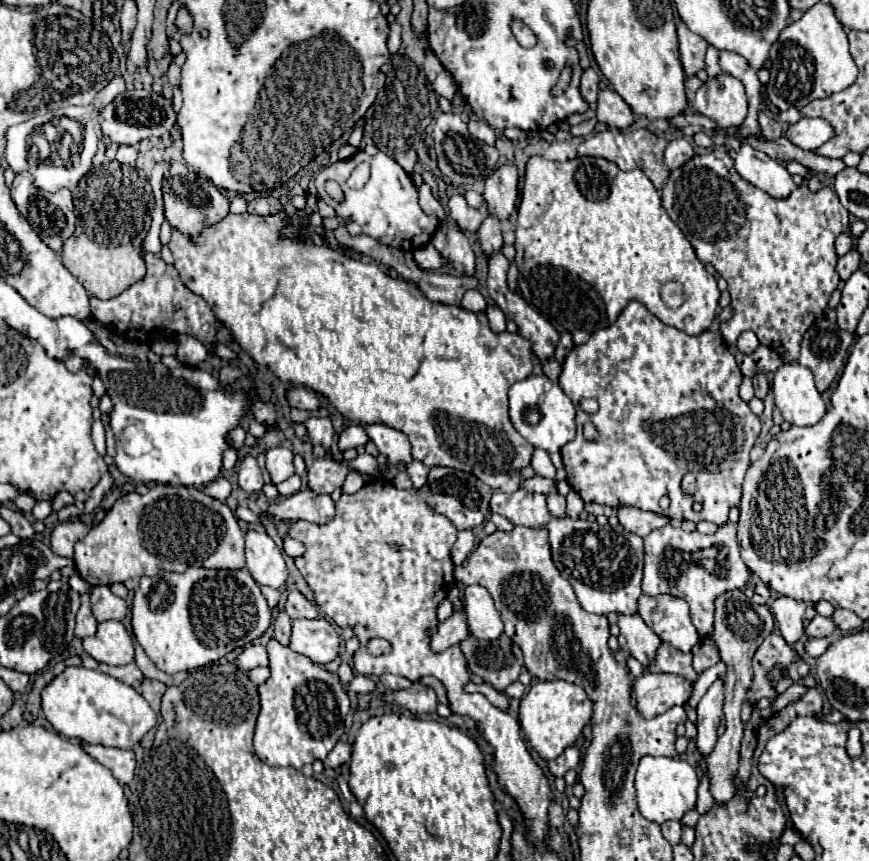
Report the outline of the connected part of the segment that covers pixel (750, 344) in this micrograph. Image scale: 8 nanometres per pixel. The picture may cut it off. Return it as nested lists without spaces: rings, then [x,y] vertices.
[[[743,331],[743,333],[739,335],[739,339],[737,339],[737,349],[739,349],[741,353],[749,355],[749,353],[753,353],[757,347],[759,347],[759,341],[757,341],[757,335],[755,335],[753,331]]]

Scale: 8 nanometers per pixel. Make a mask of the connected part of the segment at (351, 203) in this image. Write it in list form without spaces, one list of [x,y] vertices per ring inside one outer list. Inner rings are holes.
[[[357,151],[353,157],[345,159],[345,161],[337,161],[329,167],[325,167],[317,177],[315,177],[315,187],[317,187],[317,193],[319,197],[331,205],[339,217],[343,217],[345,221],[355,221],[361,225],[363,233],[389,245],[389,247],[397,247],[397,249],[403,249],[403,251],[415,251],[419,247],[423,247],[425,243],[429,243],[433,231],[437,229],[439,221],[431,215],[425,215],[417,203],[417,187],[413,185],[411,177],[401,169],[401,165],[387,157],[385,153],[377,153],[373,157],[365,155],[363,151]],[[367,161],[369,165],[373,165],[373,171],[371,173],[377,173],[373,177],[373,181],[365,187],[365,191],[359,195],[359,189],[351,189],[347,185],[347,179],[349,175],[353,173],[353,169]],[[327,181],[337,181],[345,193],[345,201],[343,203],[335,203],[327,191],[325,191],[325,183]]]

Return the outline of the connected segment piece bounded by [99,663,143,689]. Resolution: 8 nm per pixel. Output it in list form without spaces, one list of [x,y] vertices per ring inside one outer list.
[[[135,663],[131,665],[123,665],[123,667],[109,667],[109,665],[99,665],[99,669],[119,681],[123,681],[125,685],[139,689],[139,685],[143,683],[143,673],[139,671],[139,667]]]

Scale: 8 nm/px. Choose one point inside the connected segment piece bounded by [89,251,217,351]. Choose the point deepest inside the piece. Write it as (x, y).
(160, 303)

